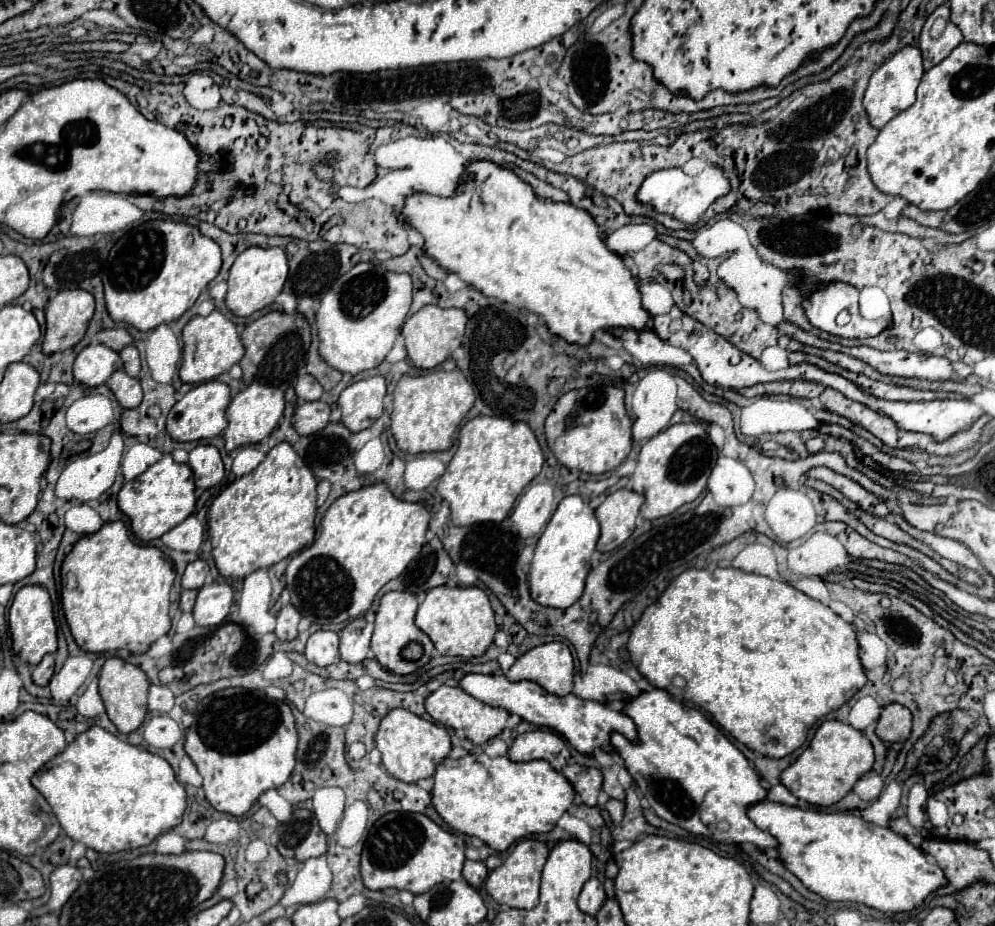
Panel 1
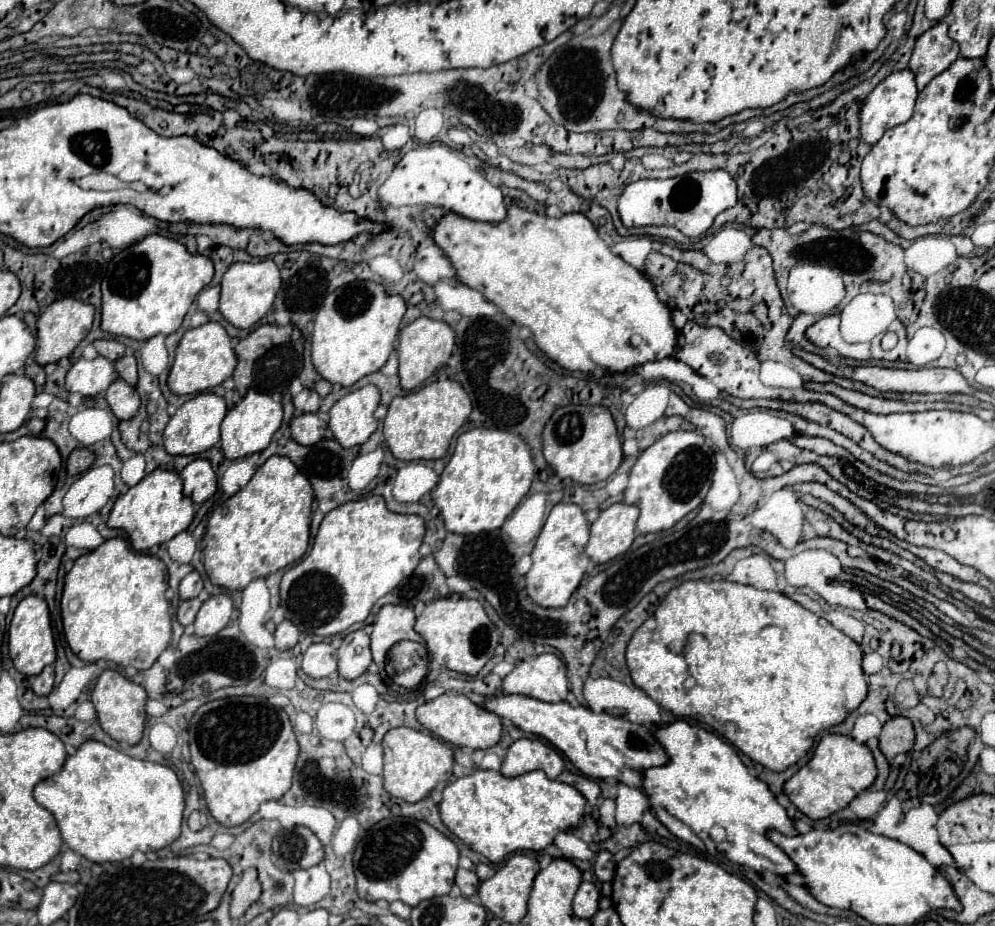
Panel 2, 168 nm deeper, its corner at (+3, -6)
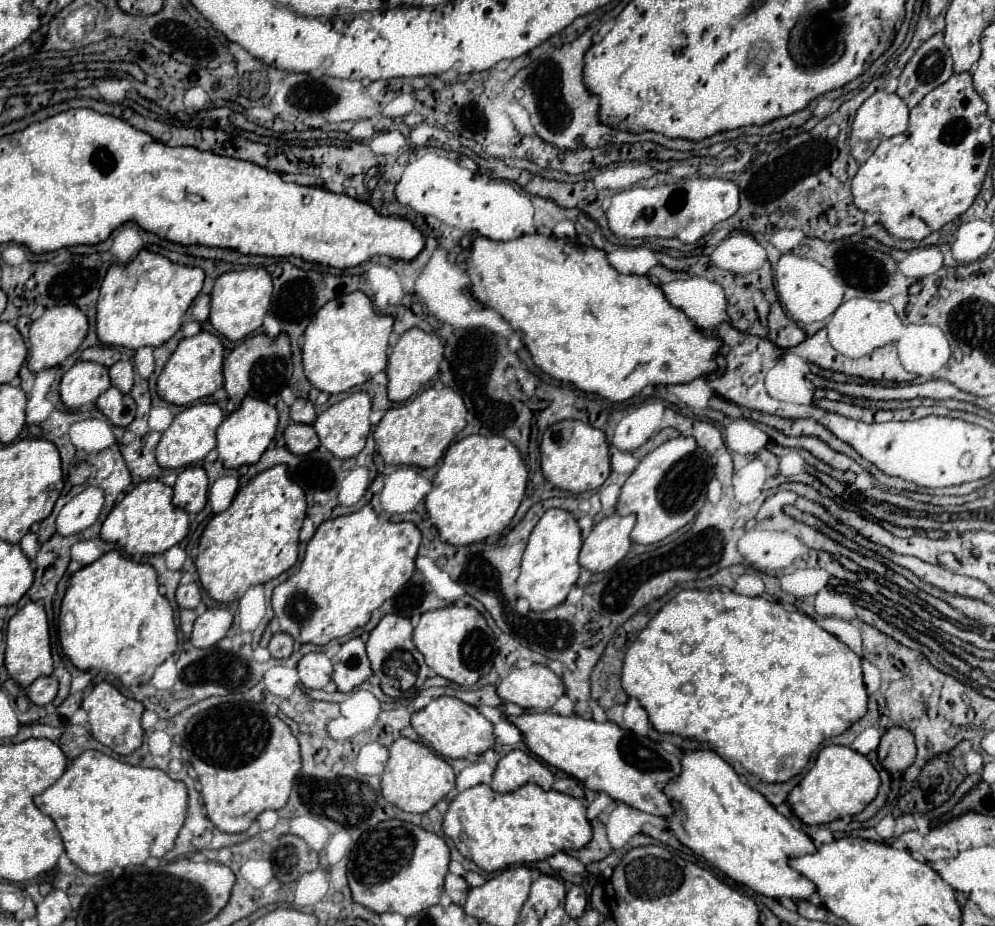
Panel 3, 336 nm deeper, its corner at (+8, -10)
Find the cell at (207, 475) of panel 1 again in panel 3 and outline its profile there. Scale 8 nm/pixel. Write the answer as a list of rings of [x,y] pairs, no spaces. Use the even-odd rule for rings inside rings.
[[[186,467],[174,485],[172,503],[188,513],[198,513],[204,509],[208,499],[208,477],[202,467]]]

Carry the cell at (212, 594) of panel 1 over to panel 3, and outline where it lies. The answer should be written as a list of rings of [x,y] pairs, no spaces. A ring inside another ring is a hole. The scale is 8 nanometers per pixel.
[[[226,607],[206,609],[194,623],[190,643],[194,647],[210,647],[220,641],[232,625],[232,611]]]

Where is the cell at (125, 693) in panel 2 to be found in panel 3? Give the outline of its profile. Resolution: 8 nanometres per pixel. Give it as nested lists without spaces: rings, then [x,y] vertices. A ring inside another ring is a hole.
[[[100,681],[92,687],[92,691],[84,697],[82,709],[88,713],[88,723],[94,739],[110,747],[118,755],[130,755],[142,745],[144,731],[140,727],[140,717],[144,713],[144,705],[136,699],[128,699],[108,681]]]

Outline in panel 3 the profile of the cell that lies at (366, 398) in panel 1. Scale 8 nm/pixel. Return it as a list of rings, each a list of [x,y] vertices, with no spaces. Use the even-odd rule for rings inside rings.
[[[356,391],[352,393],[350,397],[342,399],[340,403],[334,403],[332,407],[328,407],[326,411],[320,413],[320,417],[316,419],[314,423],[314,429],[320,437],[320,443],[330,451],[334,453],[336,457],[340,459],[348,459],[348,457],[356,457],[364,445],[366,445],[366,439],[370,435],[370,421],[368,421],[368,415],[370,415],[370,397],[368,393],[364,391]]]

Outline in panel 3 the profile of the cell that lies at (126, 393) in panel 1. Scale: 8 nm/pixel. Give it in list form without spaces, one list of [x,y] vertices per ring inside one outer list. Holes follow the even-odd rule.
[[[110,387],[98,397],[98,409],[118,427],[126,427],[136,415],[134,399],[126,393],[120,393],[116,387]]]

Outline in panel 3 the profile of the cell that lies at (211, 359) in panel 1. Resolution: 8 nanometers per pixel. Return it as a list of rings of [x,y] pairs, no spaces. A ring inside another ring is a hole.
[[[200,331],[194,337],[182,339],[168,359],[164,371],[158,377],[158,395],[160,399],[172,403],[172,405],[188,405],[194,403],[202,397],[210,397],[216,389],[224,385],[224,375],[222,375],[222,361],[224,361],[224,347],[222,341],[208,333]]]

